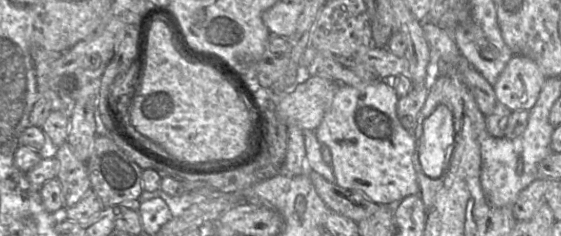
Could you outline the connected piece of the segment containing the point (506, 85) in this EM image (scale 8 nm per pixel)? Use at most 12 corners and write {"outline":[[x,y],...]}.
{"outline":[[513,55],[493,86],[512,112],[529,111],[545,80]]}

